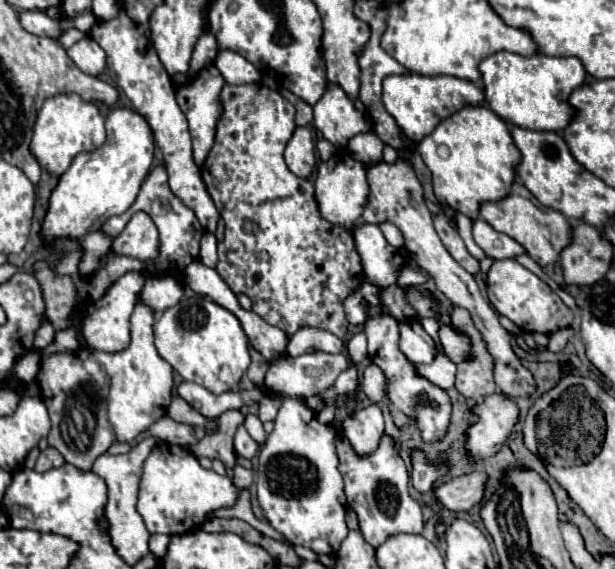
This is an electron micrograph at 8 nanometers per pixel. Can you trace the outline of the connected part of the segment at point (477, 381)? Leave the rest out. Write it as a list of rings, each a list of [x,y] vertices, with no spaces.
[[[451,311],[451,317],[453,317],[451,323],[459,327],[465,335],[469,335],[473,343],[473,359],[457,365],[455,389],[467,399],[481,401],[483,397],[497,391],[495,381],[493,381],[495,359],[491,357],[491,353],[487,353],[487,345],[483,345],[483,337],[475,329],[467,311],[457,311],[457,313]]]

